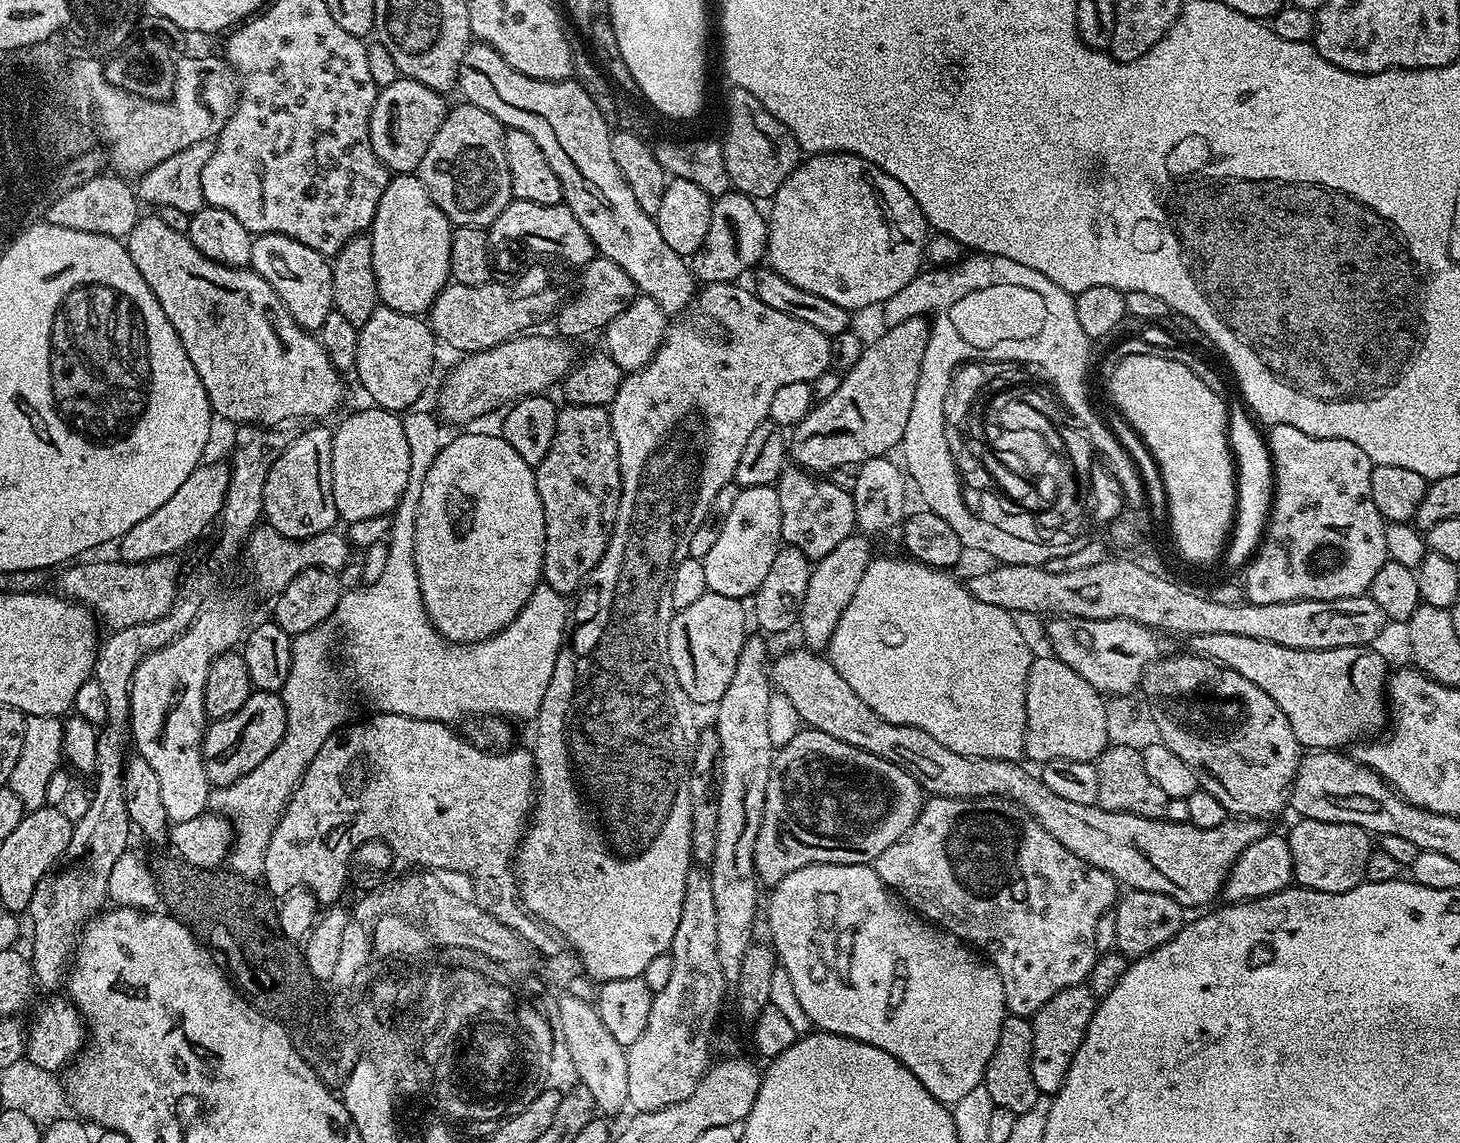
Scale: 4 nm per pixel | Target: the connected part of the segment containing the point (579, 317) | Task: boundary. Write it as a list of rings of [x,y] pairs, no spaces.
[[[597,255],[589,264],[583,265],[580,272],[580,289],[573,296],[565,299],[559,312],[554,317],[555,331],[561,337],[588,336],[591,332],[599,333],[608,327],[608,323],[618,314],[622,314],[625,304],[636,299],[638,289],[636,283],[618,266],[618,262],[610,262],[610,258]]]

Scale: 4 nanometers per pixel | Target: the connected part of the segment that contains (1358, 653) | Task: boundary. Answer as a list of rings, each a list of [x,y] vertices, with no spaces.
[[[1202,634],[1201,636],[1191,637],[1191,651],[1201,656],[1209,657],[1218,664],[1223,664],[1225,668],[1232,668],[1238,674],[1242,674],[1242,678],[1250,678],[1250,682],[1254,682],[1254,686],[1258,686],[1258,690],[1266,690],[1266,694],[1270,694],[1270,698],[1274,698],[1274,702],[1278,702],[1278,710],[1282,710],[1282,714],[1286,714],[1286,722],[1290,722],[1290,730],[1294,730],[1294,738],[1300,743],[1301,749],[1304,750],[1340,750],[1345,746],[1343,744],[1355,745],[1359,736],[1371,737],[1373,734],[1379,733],[1380,727],[1387,725],[1390,720],[1390,708],[1386,703],[1386,685],[1390,675],[1390,667],[1384,661],[1384,656],[1380,652],[1375,652],[1375,647],[1365,646],[1342,646],[1341,648],[1327,648],[1326,650],[1294,650],[1286,646],[1278,646],[1274,642],[1258,642],[1258,638],[1242,638],[1238,634]]]

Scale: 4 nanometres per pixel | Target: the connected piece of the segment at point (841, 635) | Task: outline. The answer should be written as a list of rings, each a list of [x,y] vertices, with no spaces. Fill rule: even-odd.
[[[873,558],[870,566],[866,566],[866,574],[862,574],[862,582],[858,582],[858,590],[854,598],[850,598],[850,606],[840,619],[838,629],[838,644],[840,649],[831,653],[833,666],[846,678],[846,686],[874,710],[886,722],[914,726],[918,730],[926,730],[930,738],[938,738],[942,746],[954,750],[954,754],[973,756],[974,758],[994,758],[995,760],[1019,761],[1024,756],[1024,739],[1026,738],[1026,682],[1028,671],[1034,659],[1034,652],[1028,649],[1028,640],[1022,629],[1016,625],[1017,617],[998,606],[990,606],[986,602],[978,602],[968,593],[967,587],[960,584],[947,571],[938,568],[928,568],[918,564],[911,558],[904,560],[880,560]]]

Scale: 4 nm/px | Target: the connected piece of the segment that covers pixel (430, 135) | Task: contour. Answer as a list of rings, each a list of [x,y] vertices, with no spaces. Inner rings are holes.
[[[407,78],[395,80],[390,86],[379,89],[370,114],[370,142],[374,154],[378,154],[378,158],[387,166],[389,173],[412,174],[419,169],[422,154],[426,154],[430,142],[434,142],[434,134],[438,134],[442,122],[448,117],[450,104],[444,99],[441,93],[430,86],[422,86],[422,82]]]

